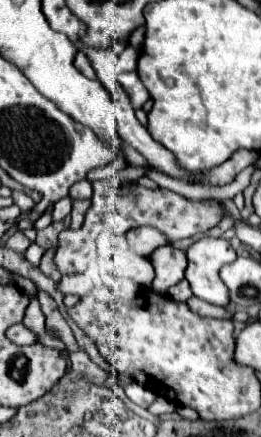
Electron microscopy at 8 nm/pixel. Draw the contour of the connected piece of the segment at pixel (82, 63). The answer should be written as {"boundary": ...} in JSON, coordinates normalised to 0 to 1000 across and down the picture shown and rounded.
{"boundary":[[[295,119],[295,128],[287,128],[287,156],[318,169],[318,174],[333,174],[333,178],[364,178],[364,160],[356,160],[356,151],[333,142],[333,128],[326,124],[310,124],[310,119]]]}

